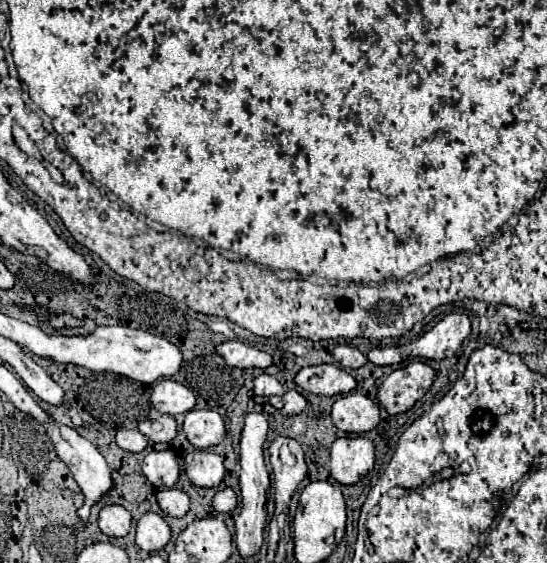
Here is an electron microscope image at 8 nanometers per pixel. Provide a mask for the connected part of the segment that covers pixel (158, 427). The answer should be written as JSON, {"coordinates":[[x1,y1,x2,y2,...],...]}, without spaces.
{"coordinates":[[159,416,157,420,145,420,139,424,139,430,151,440,169,444,177,436,177,422,173,416]]}

